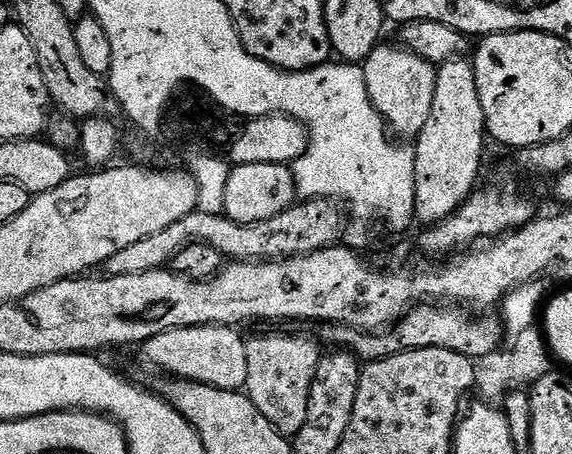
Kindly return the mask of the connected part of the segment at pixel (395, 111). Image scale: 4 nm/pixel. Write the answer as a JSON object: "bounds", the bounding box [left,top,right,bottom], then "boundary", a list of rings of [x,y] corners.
{"bounds":[362,44,437,138],"boundary":[[[377,44],[362,62],[366,90],[370,94],[370,102],[397,137],[415,138],[420,135],[422,126],[426,126],[426,118],[430,118],[430,110],[434,106],[437,65],[426,62],[426,58],[409,52],[403,46],[393,44]]]}

